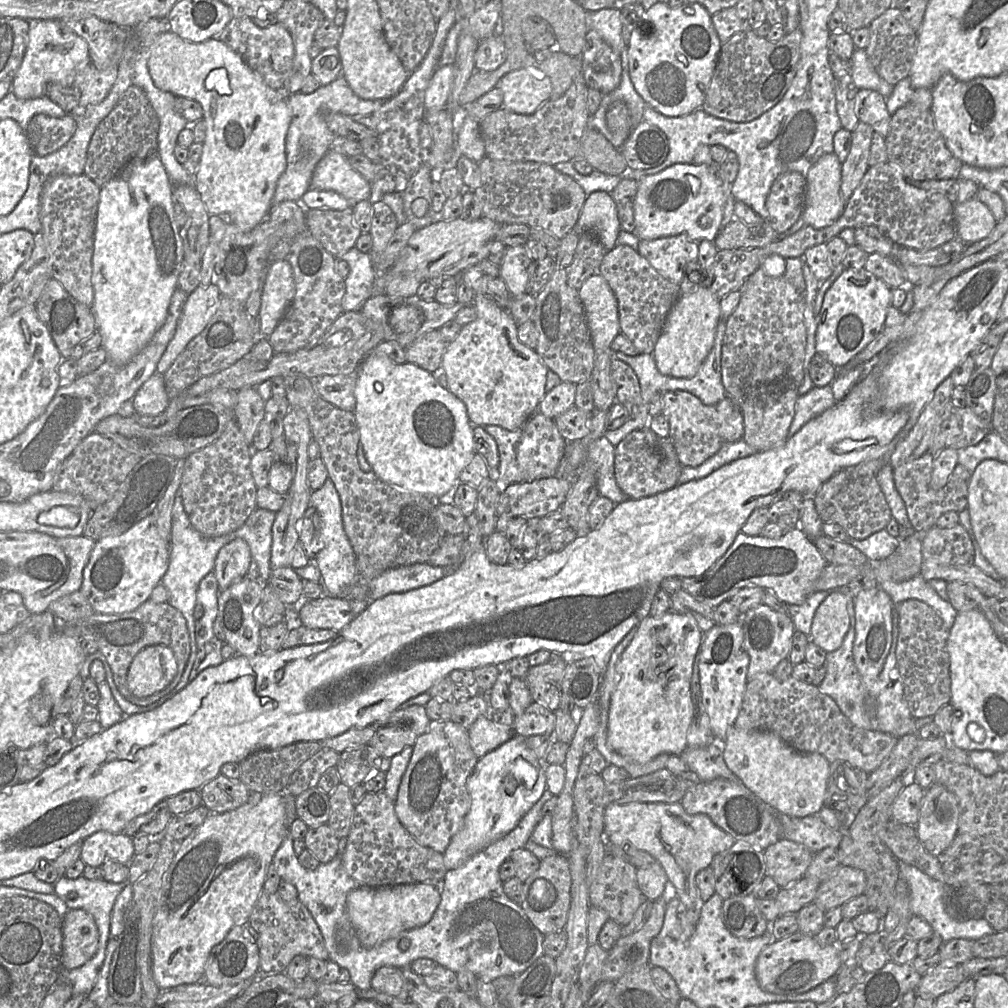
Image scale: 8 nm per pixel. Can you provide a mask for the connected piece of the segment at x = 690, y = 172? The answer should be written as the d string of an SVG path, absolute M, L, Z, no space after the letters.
M677 163L663 171L642 177L634 200L634 234L640 240L654 240L662 237L686 235L694 241L714 241L722 229L724 209L729 198L729 185L718 174L718 165Z

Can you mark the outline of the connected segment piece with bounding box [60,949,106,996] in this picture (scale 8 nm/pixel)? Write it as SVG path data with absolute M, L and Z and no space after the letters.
M100 949L86 963L69 971L62 971L60 981L68 981L72 986L72 995L85 994L92 990L99 970L105 959L106 949Z

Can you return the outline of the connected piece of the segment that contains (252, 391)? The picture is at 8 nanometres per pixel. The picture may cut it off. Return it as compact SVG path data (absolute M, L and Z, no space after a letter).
M245 387L238 390L238 400L233 411L233 418L251 446L257 429L265 418L265 401L256 388Z

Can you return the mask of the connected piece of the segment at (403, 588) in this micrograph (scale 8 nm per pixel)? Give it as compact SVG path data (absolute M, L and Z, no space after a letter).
M427 563L389 569L368 580L368 599L373 602L391 593L402 593L430 585L448 574L447 569Z

